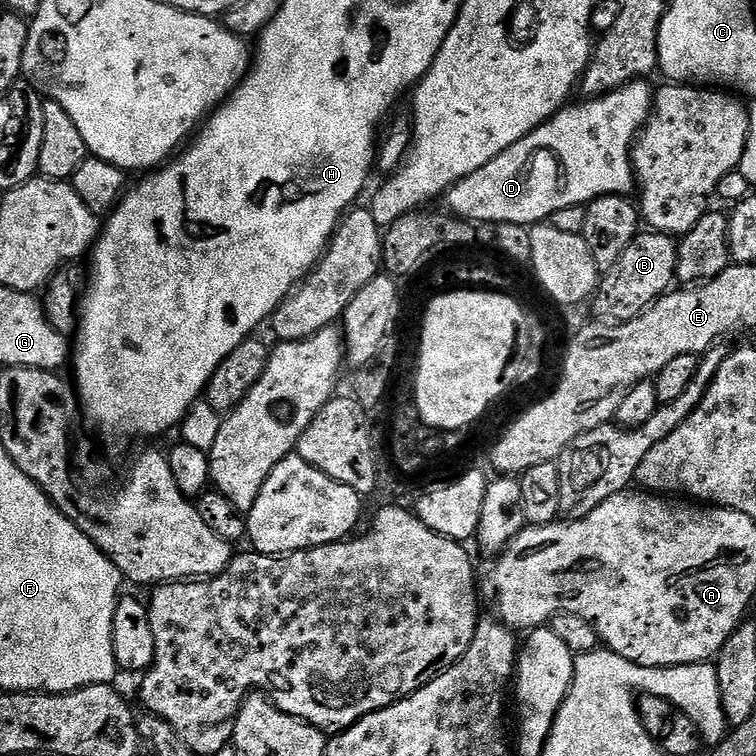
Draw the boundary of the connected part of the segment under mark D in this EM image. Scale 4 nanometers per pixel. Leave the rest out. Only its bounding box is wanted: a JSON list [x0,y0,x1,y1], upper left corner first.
[446,78,654,226]

